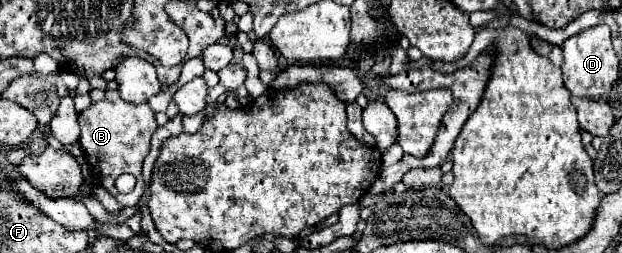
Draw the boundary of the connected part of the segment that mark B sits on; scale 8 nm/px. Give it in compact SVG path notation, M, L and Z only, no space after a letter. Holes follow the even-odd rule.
M106 91L106 97L102 101L92 103L92 107L88 107L86 111L80 113L78 117L80 123L80 147L90 163L92 169L92 181L100 187L104 187L110 195L116 197L116 201L122 207L128 205L136 205L140 201L140 197L144 195L144 177L142 177L142 161L150 151L150 139L152 133L156 131L156 119L154 119L154 111L150 109L148 103L126 103L120 99L118 91ZM122 173L130 173L136 177L136 187L134 191L122 195L118 193L114 181L122 175Z

